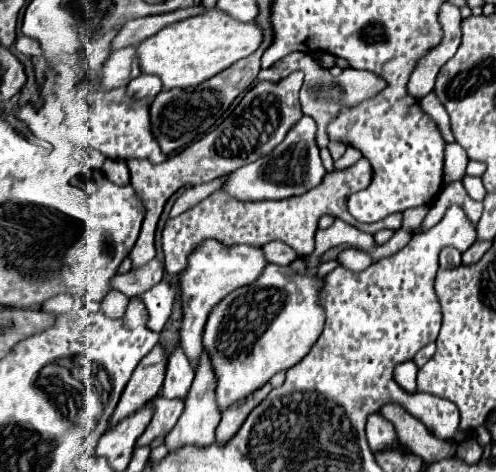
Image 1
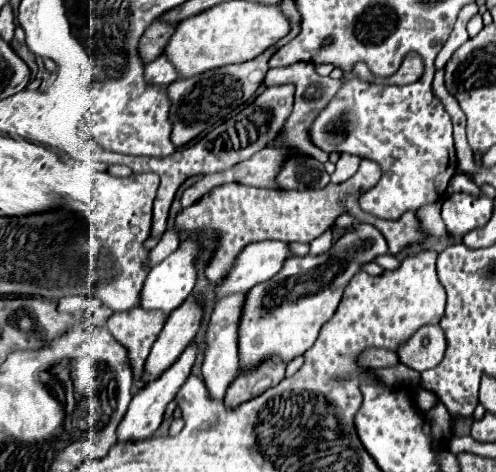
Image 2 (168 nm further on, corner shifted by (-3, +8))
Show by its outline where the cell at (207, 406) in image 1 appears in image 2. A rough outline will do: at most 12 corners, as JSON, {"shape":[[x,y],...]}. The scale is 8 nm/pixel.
{"shape":[[244,294],[226,296],[210,316],[202,380],[224,400],[238,376],[236,320]]}

